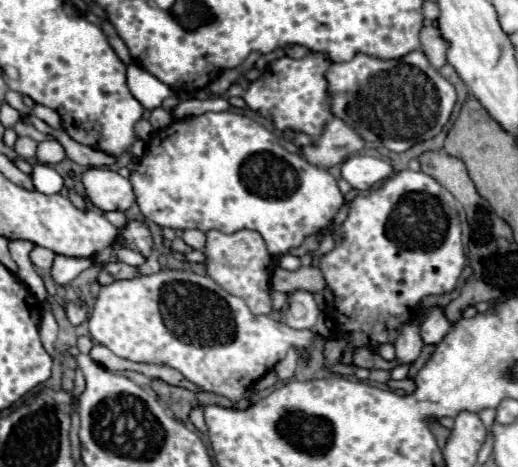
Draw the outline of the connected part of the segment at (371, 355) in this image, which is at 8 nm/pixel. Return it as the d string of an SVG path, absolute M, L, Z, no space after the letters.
M356 349L354 351L354 361L352 361L352 365L354 367L364 367L364 369L386 369L386 371L390 371L392 367L396 367L398 363L396 361L392 361L392 363L388 363L388 361L384 361L374 349Z

